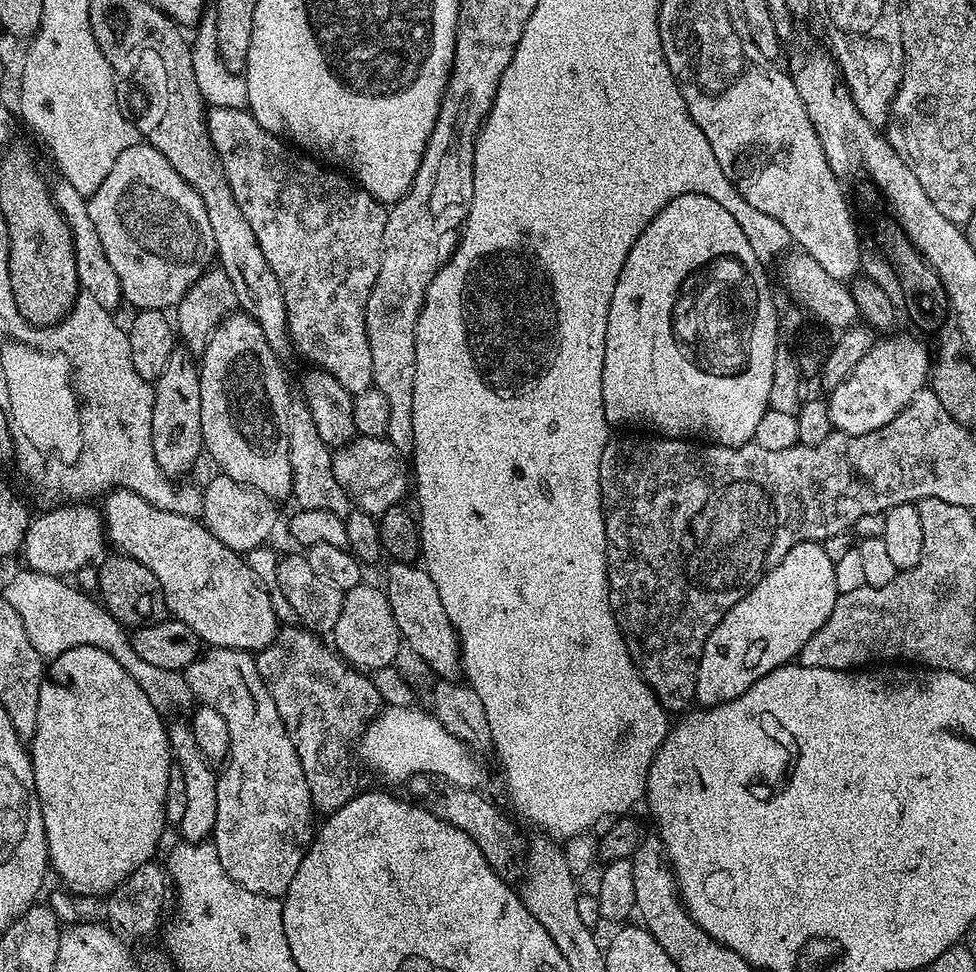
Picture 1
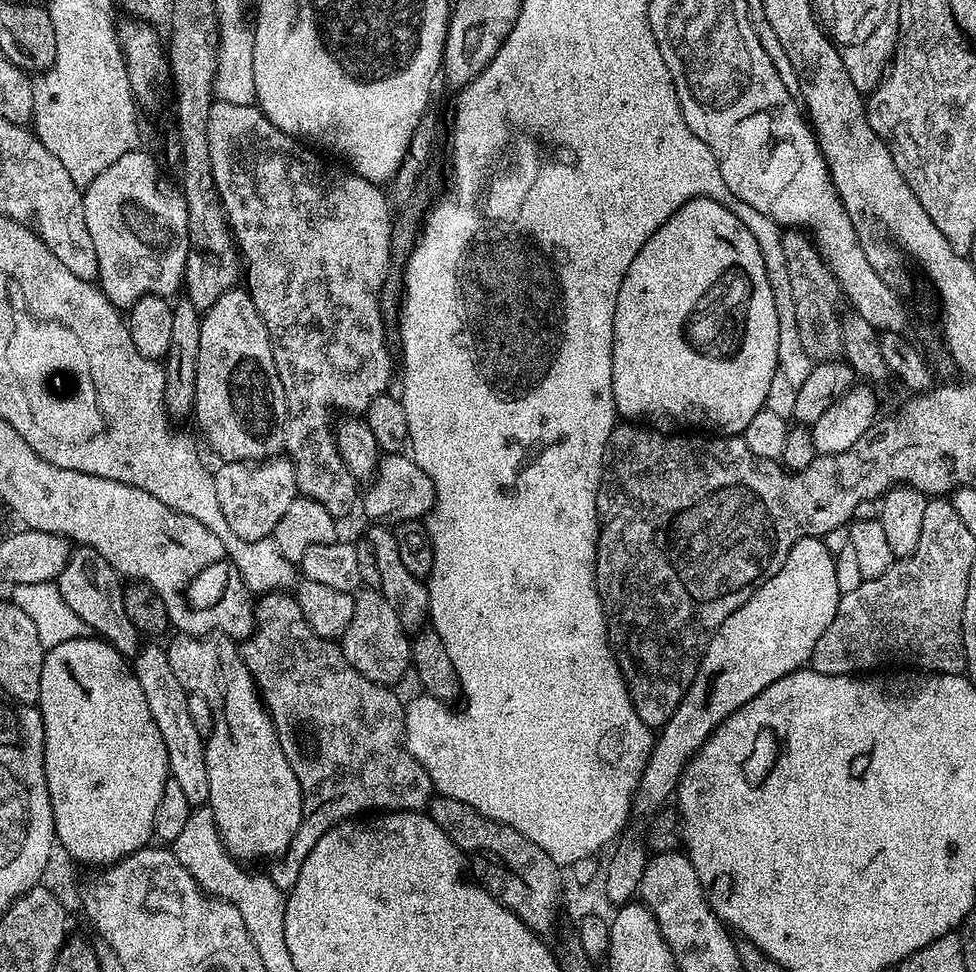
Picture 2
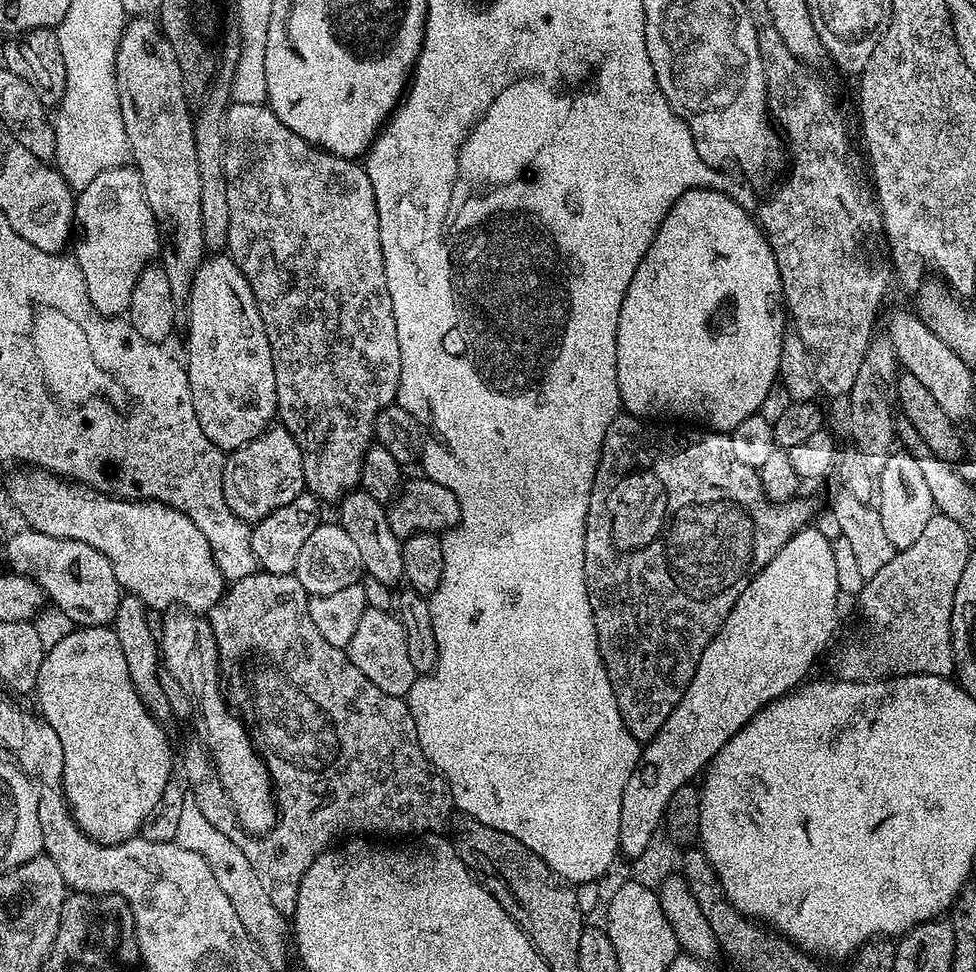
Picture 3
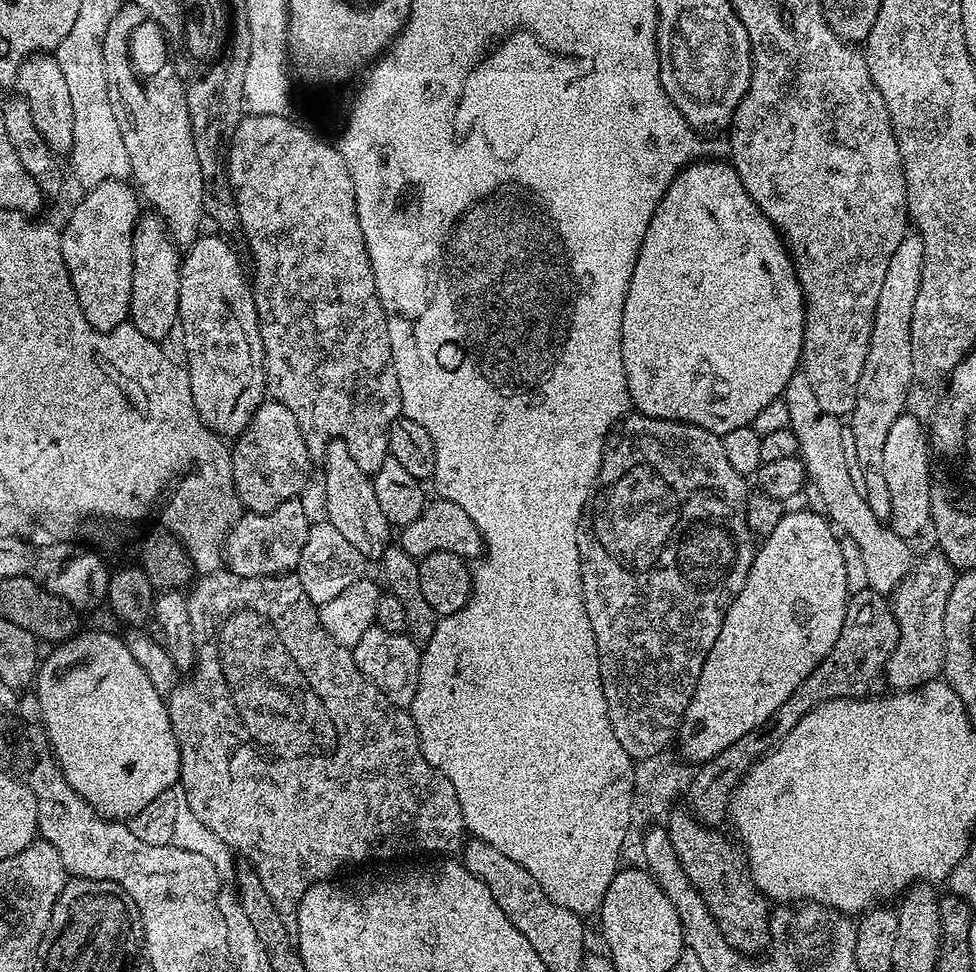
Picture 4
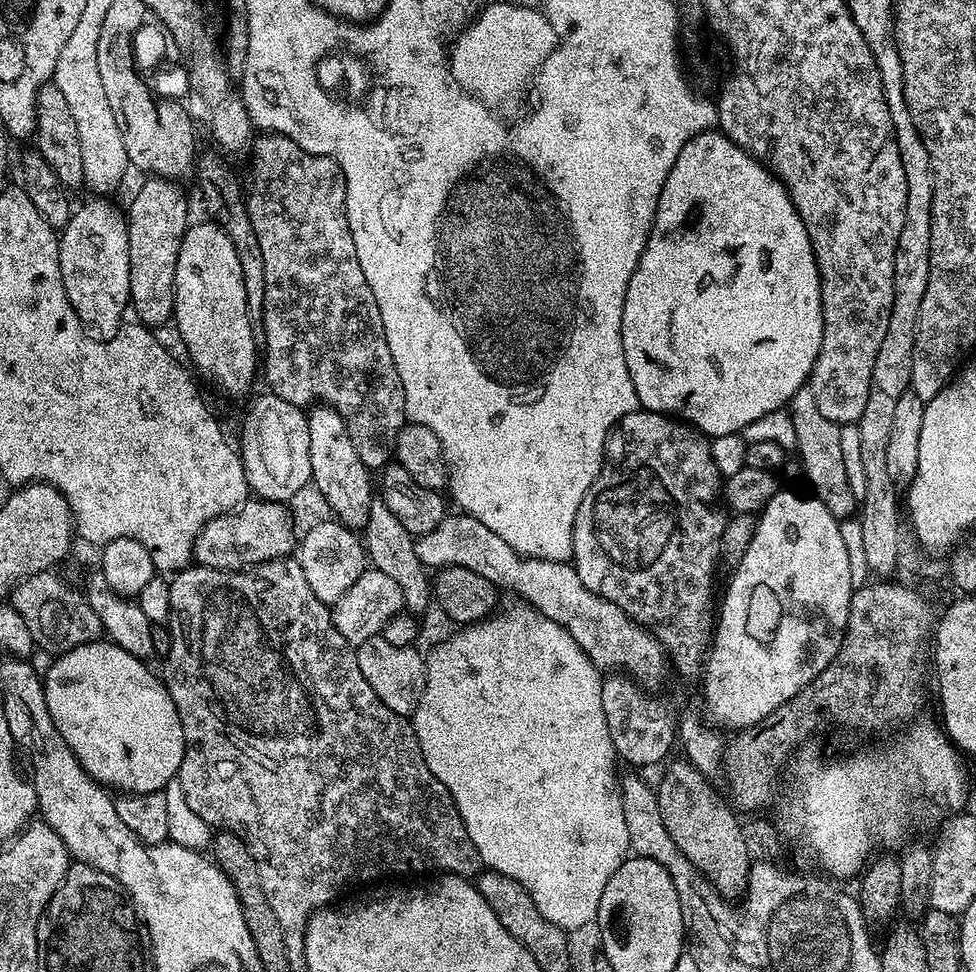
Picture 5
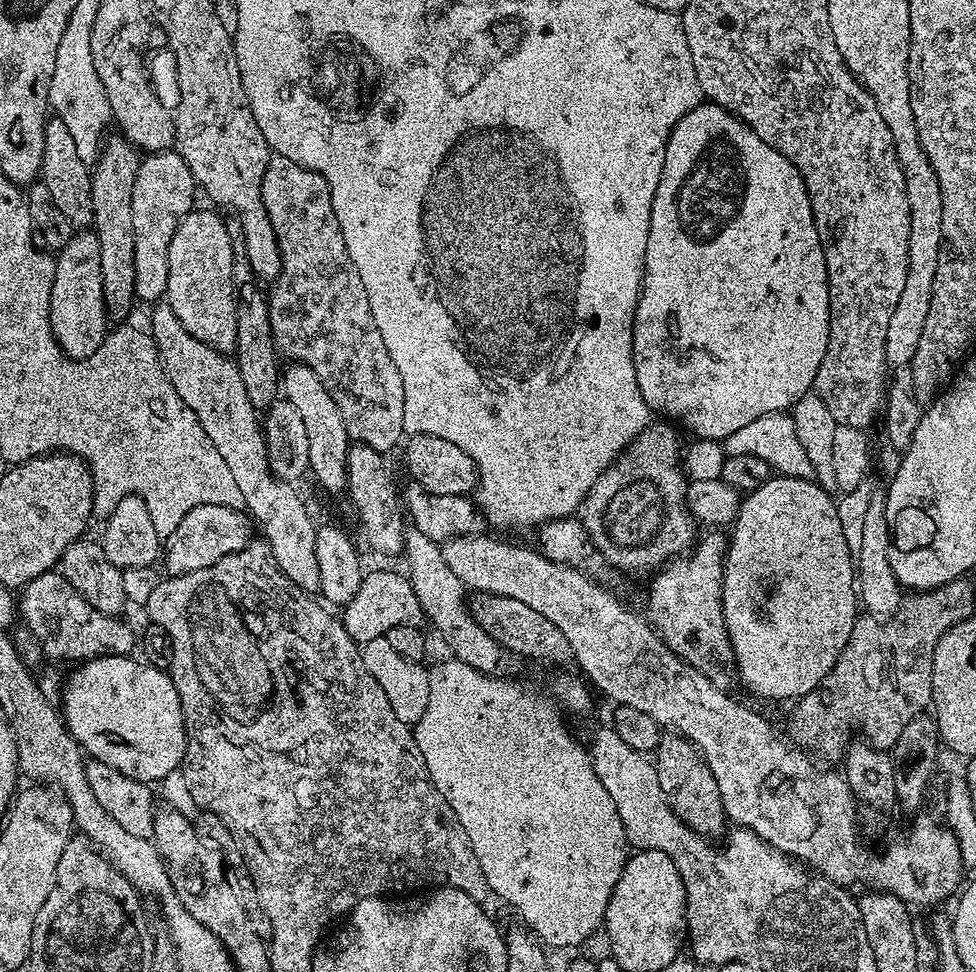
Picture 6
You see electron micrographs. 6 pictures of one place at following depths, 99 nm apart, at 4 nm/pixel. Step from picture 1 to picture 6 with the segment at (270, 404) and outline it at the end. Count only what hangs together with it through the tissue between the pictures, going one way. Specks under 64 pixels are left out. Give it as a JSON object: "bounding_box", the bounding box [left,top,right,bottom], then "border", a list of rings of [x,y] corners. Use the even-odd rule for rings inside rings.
{"bounding_box":[166,207,238,354],"border":[[[197,207],[186,214],[170,242],[170,278],[166,303],[198,342],[225,354],[236,351],[238,285],[232,274],[232,243],[221,213]]]}

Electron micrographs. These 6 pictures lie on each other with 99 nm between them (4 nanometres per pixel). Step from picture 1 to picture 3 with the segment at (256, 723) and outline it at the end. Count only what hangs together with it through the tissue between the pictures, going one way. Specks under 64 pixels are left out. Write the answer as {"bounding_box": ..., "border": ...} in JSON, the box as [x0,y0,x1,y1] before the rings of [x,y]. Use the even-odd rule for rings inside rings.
{"bounding_box":[158,610,278,834],"border":[[[172,610],[165,616],[168,617],[163,617],[162,634],[158,637],[163,667],[166,669],[166,672],[169,672],[176,679],[176,684],[182,691],[193,692],[194,695],[200,696],[196,700],[196,712],[200,715],[200,721],[196,724],[196,732],[200,735],[201,741],[199,740],[199,743],[212,758],[216,776],[222,782],[224,791],[228,794],[228,803],[231,811],[236,813],[236,821],[243,826],[245,832],[253,834],[269,832],[276,825],[278,813],[272,780],[268,776],[268,764],[266,760],[263,760],[256,753],[256,748],[252,745],[252,740],[248,737],[248,732],[244,729],[243,722],[239,720],[241,717],[230,707],[225,693],[224,696],[220,693],[220,684],[222,688],[220,655],[218,654],[216,639],[212,633],[212,627],[208,625],[207,619],[203,615],[187,610]]]}

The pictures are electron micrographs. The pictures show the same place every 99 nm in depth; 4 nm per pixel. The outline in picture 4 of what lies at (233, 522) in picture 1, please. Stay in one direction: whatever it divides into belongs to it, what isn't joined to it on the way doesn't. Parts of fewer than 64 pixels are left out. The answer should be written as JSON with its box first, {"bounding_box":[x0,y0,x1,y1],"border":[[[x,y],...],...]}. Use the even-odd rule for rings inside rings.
{"bounding_box":[230,399,308,512],"border":[[[265,399],[246,430],[235,437],[230,448],[234,470],[234,490],[248,512],[269,512],[282,502],[297,499],[308,480],[308,447],[302,438],[298,418],[286,404]]]}

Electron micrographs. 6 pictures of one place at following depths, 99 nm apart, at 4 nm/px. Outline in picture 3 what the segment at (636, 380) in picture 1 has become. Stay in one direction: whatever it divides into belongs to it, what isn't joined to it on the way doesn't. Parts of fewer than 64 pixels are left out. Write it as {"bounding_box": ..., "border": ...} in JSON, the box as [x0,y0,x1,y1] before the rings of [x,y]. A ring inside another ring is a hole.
{"bounding_box":[616,188,786,434],"border":[[[691,188],[672,208],[667,209],[666,218],[657,230],[656,237],[649,243],[646,254],[640,257],[638,270],[634,270],[634,278],[630,278],[630,286],[626,286],[622,298],[622,310],[618,314],[618,334],[616,335],[616,365],[618,366],[618,390],[623,411],[630,416],[638,416],[649,422],[659,421],[659,416],[669,416],[672,420],[693,420],[696,424],[704,424],[711,431],[731,434],[740,422],[759,413],[762,402],[766,402],[766,394],[770,394],[772,385],[777,383],[782,358],[782,342],[786,331],[786,309],[784,307],[784,291],[782,278],[778,274],[778,262],[774,262],[774,254],[768,245],[768,238],[759,223],[739,204],[739,199],[715,192],[713,188]],[[722,298],[736,300],[736,332],[734,334],[713,334],[708,332],[707,313],[713,312]]]}

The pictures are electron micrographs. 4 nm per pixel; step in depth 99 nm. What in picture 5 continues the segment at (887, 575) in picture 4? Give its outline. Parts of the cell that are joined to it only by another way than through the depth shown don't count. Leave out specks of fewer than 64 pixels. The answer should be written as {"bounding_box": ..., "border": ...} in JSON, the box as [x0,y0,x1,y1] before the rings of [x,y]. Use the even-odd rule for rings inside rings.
{"bounding_box":[750,387,858,518],"border":[[[811,387],[799,388],[790,405],[792,420],[785,414],[763,416],[759,424],[750,429],[752,440],[774,440],[787,442],[792,432],[796,435],[796,448],[800,451],[800,464],[804,467],[804,476],[808,479],[811,491],[838,518],[848,518],[857,511],[858,492],[852,489],[852,480],[848,477],[848,464],[844,461],[844,440],[840,437],[841,425],[830,422],[830,418],[822,418],[818,410],[818,402],[814,402]]]}

